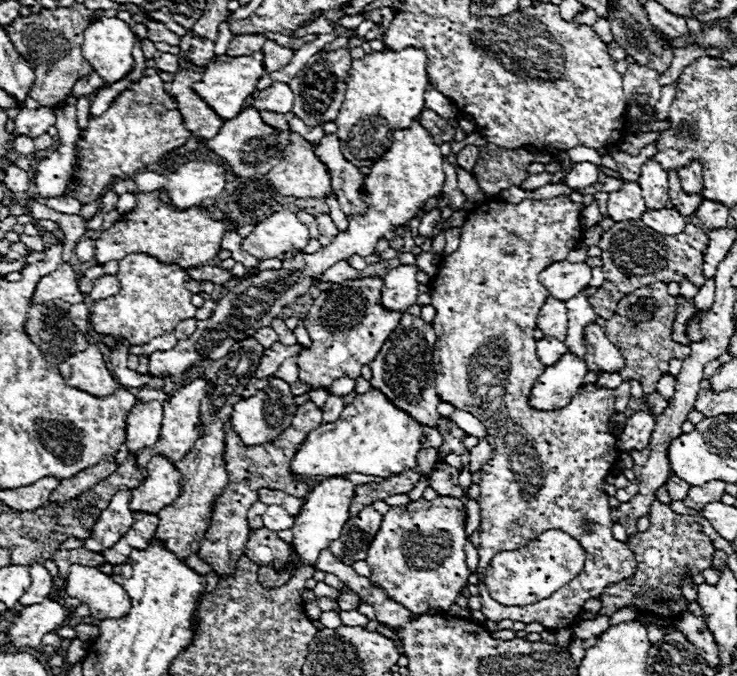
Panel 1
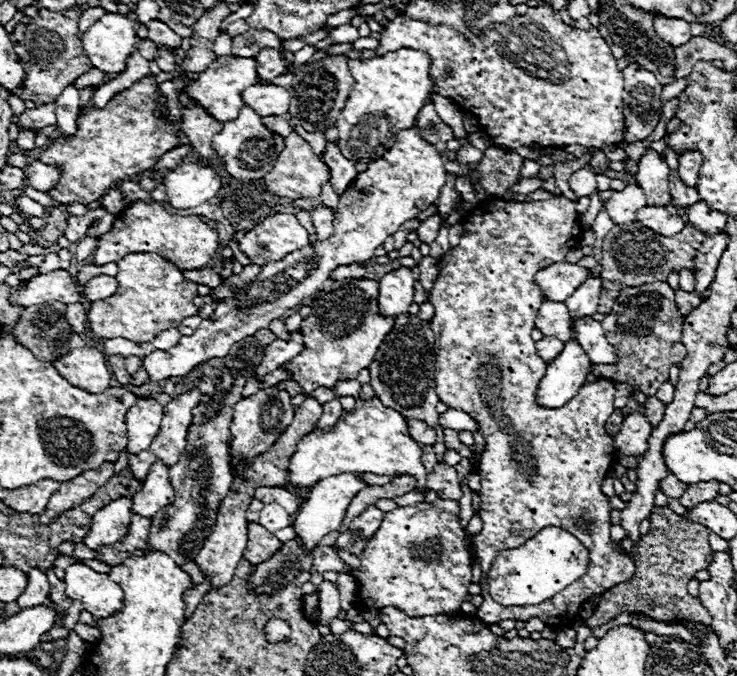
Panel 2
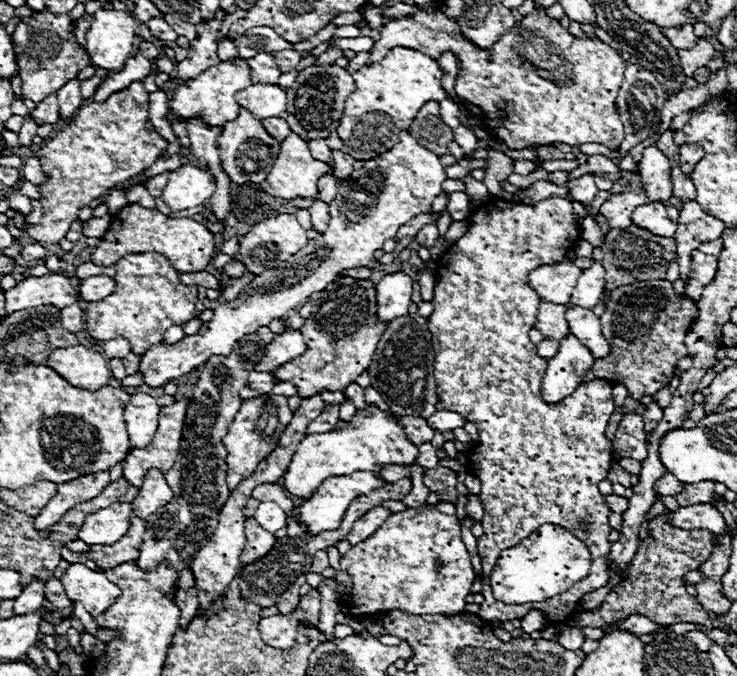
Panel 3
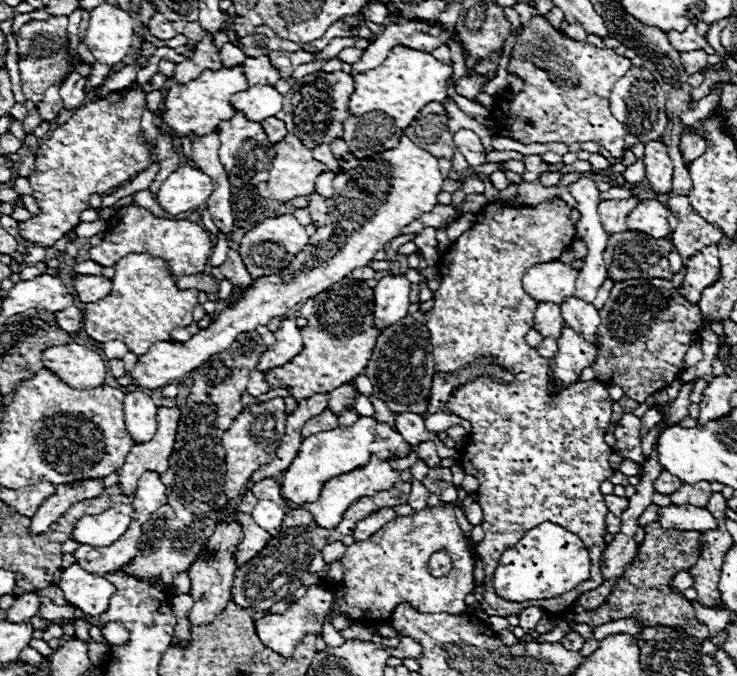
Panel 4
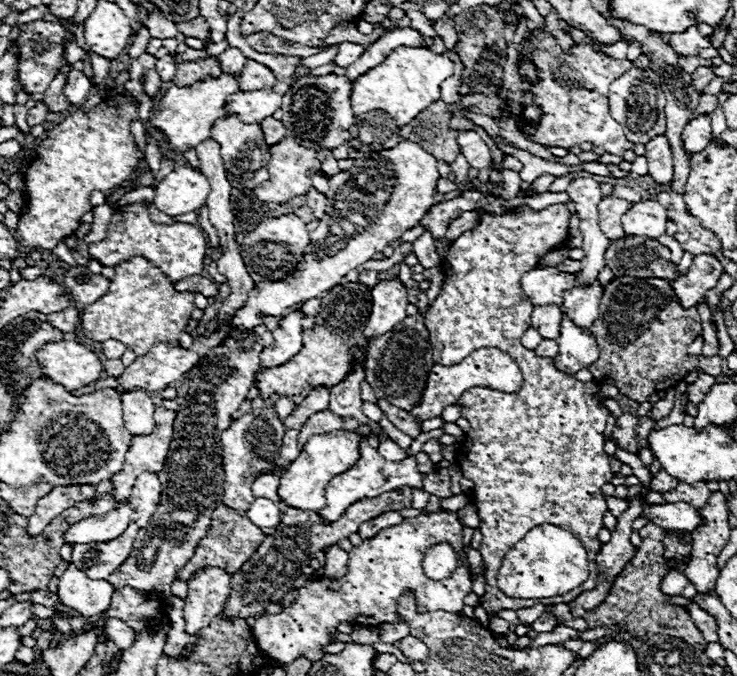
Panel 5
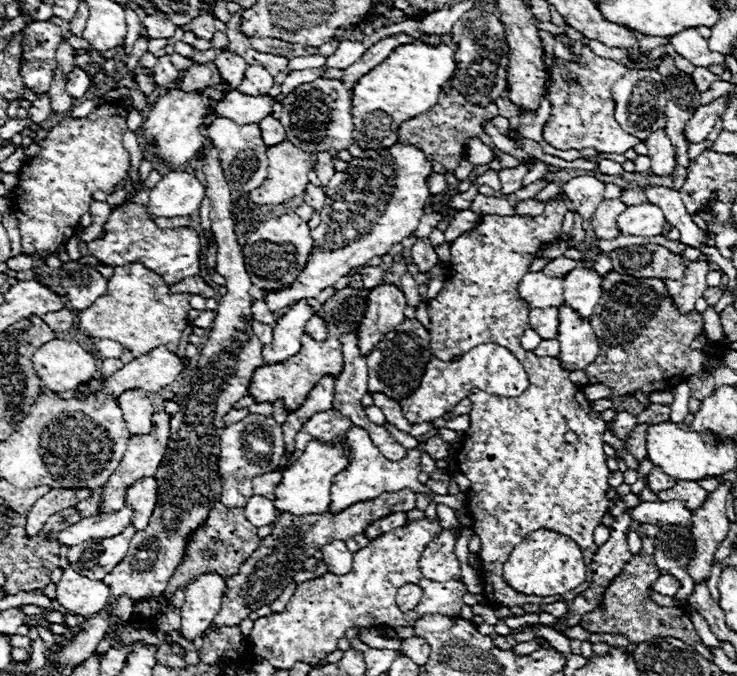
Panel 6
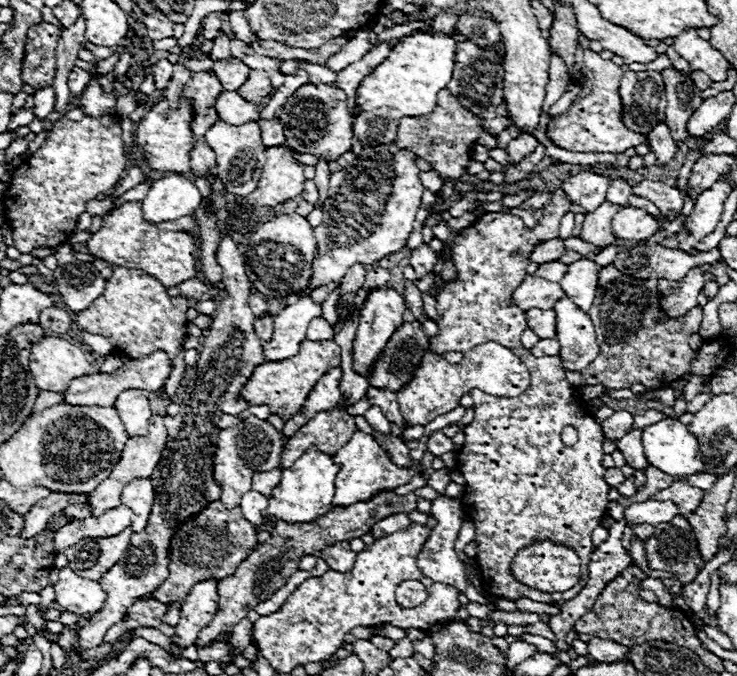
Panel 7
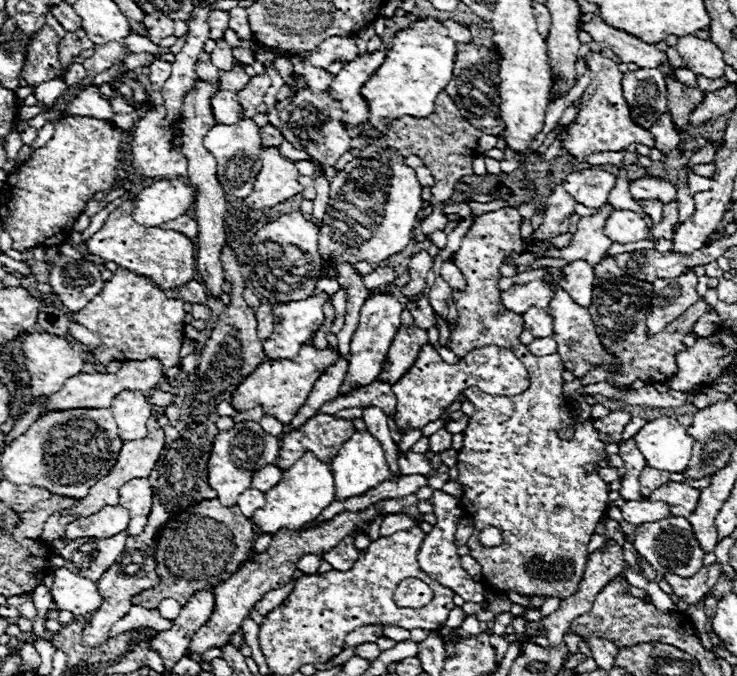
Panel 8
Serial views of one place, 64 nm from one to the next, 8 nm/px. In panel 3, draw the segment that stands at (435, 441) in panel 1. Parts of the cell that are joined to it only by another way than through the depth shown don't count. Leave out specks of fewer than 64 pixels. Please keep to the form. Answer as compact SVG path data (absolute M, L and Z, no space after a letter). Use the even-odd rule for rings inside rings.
M402 416L398 424L404 428L408 440L412 440L412 444L420 446L422 442L431 442L434 438L434 430L426 424L426 420L420 420L420 416L418 418L416 416Z

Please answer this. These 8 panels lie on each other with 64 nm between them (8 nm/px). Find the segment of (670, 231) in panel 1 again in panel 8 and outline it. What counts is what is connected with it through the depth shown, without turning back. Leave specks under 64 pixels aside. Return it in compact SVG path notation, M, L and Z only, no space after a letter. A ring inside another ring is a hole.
M614 210L606 220L604 234L616 244L630 244L638 240L646 240L650 236L644 220L632 210Z

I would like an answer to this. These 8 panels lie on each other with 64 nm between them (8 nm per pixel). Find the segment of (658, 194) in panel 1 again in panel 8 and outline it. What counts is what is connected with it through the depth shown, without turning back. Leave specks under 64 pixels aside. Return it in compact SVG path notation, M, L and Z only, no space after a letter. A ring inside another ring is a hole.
M664 112L650 128L650 132L656 138L656 148L662 150L664 154L668 154L672 148L676 148L676 144L680 142L680 132L676 132L676 124L672 122L670 112Z

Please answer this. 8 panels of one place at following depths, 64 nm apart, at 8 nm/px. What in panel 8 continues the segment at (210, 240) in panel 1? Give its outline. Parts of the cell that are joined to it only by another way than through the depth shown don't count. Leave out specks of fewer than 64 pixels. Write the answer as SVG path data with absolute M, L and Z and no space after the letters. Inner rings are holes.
M128 200L108 214L104 226L86 240L88 252L104 258L106 262L116 262L118 266L128 268L130 272L152 280L162 290L184 286L188 280L192 280L196 270L196 264L194 264L196 250L192 242L176 230L144 228L134 224L134 220L130 218L132 206L134 206L132 200Z

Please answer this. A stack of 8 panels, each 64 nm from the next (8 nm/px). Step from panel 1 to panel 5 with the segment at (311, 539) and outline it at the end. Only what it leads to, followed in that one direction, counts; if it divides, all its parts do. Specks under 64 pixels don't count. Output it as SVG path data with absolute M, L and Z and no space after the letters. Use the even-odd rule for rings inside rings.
M362 436L360 438L360 458L358 464L352 466L348 472L342 472L340 476L332 478L332 484L328 484L326 488L326 508L324 512L318 512L326 522L334 522L336 518L340 518L346 508L362 498L376 498L384 492L392 492L398 490L402 486L410 486L410 488L418 488L422 490L422 480L420 480L420 472L418 472L418 464L414 456L406 456L400 462L388 462L384 460L376 448L372 448L368 444L368 440Z

